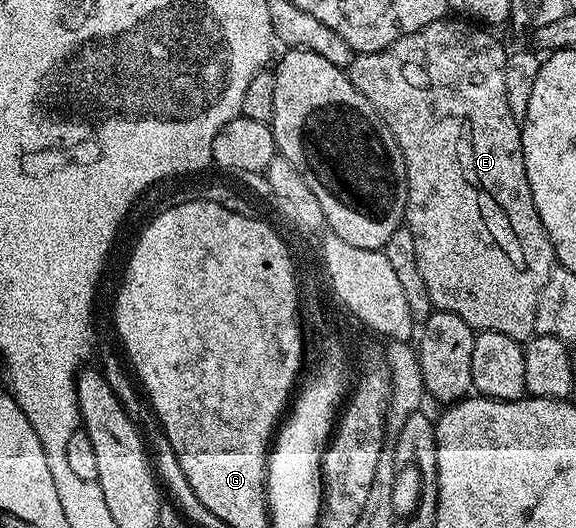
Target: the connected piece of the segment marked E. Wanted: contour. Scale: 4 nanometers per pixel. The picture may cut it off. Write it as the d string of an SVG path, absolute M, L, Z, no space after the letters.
M445 18L430 22L430 26L422 26L414 34L406 34L398 38L390 47L377 52L361 52L348 65L346 71L350 82L367 98L370 106L379 114L384 125L394 134L398 146L402 150L402 158L406 162L406 210L404 224L414 238L414 251L418 257L418 271L422 274L422 282L426 282L426 291L430 294L433 309L458 314L462 322L469 324L476 332L497 332L521 342L532 339L536 331L536 315L538 314L538 298L542 294L542 286L550 278L556 264L556 255L552 249L550 238L542 226L542 218L538 218L538 210L534 206L534 198L530 194L530 182L526 178L526 162L522 154L520 141L521 121L510 114L510 102L506 102L506 62L509 53L491 36L487 27L464 18Z

